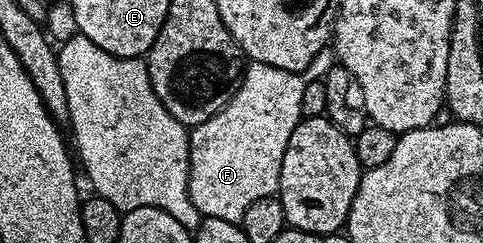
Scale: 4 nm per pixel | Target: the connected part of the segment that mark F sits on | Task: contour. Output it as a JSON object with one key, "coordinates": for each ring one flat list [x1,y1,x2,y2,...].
{"coordinates":[[325,45,304,73,267,66,250,61,246,65,239,90,231,102,207,122,194,125,189,135,189,197,200,210,202,217,222,218,232,224,242,223,245,212,253,202,274,195,280,189,283,154,295,126,303,118,302,100,307,81,320,80,336,63,332,45]]}

